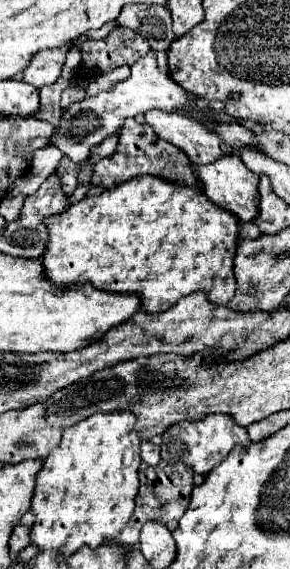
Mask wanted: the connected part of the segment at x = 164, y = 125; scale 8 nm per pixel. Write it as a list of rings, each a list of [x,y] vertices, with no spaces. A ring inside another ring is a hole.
[[[152,109],[146,113],[146,123],[162,139],[186,151],[186,155],[194,163],[212,163],[220,155],[234,153],[230,151],[230,147],[226,147],[226,143],[222,143],[222,139],[218,139],[218,135],[212,135],[212,131],[202,127],[188,115]]]

